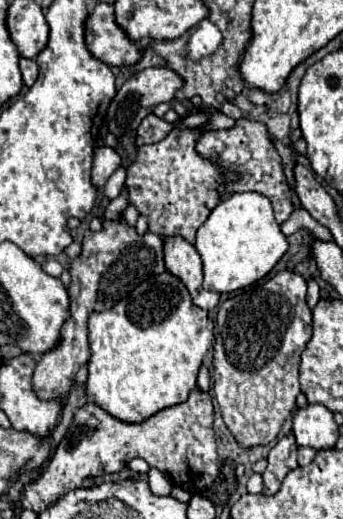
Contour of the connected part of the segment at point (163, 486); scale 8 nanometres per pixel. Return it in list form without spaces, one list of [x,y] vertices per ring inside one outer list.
[[[157,468],[149,470],[149,486],[151,486],[151,492],[157,496],[169,496],[171,488],[173,488],[173,484],[167,482],[165,472],[161,472]]]

